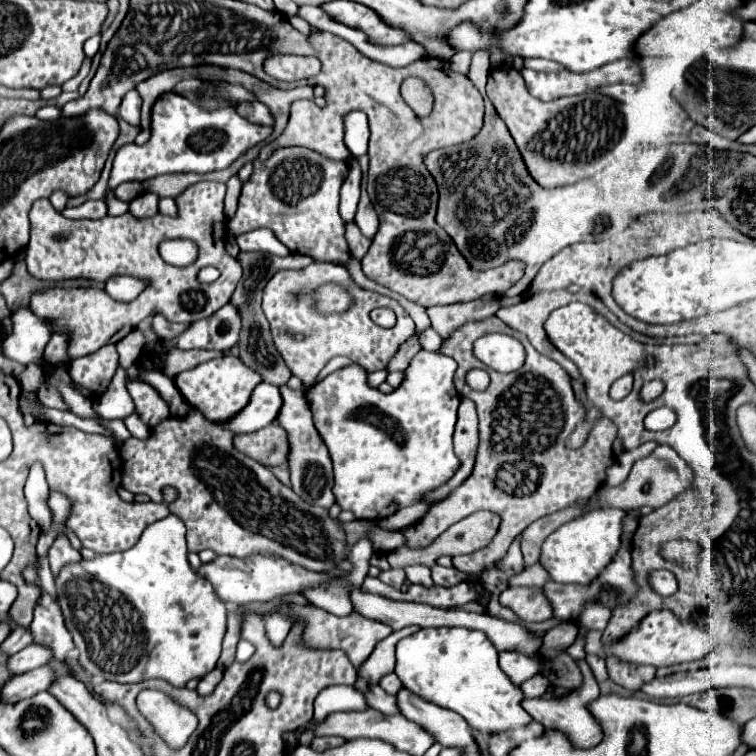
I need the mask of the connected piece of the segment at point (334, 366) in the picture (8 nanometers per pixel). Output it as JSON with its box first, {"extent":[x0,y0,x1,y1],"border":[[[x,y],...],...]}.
{"extent":[315,357,352,383],"border":[[[334,357],[329,361],[329,363],[322,369],[320,374],[318,375],[315,383],[317,381],[322,381],[327,375],[331,372],[336,371],[337,369],[343,368],[352,364],[352,361],[347,357]]]}

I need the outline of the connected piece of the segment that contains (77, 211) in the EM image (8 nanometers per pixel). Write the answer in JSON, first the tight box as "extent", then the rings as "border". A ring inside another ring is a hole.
{"extent":[61,199,107,219],"border":[[[103,199],[97,201],[85,201],[81,207],[65,208],[61,211],[65,217],[87,217],[87,219],[99,219],[107,215],[107,203]]]}

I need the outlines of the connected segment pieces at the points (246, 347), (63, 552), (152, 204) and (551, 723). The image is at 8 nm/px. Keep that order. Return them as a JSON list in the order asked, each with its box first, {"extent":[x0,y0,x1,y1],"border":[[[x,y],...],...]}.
[{"extent":[231,253,313,385],"border":[[[239,253],[237,261],[243,267],[243,277],[241,277],[231,301],[241,311],[241,317],[243,317],[243,329],[241,329],[241,339],[239,339],[239,351],[241,351],[239,357],[243,359],[243,363],[253,367],[253,371],[263,375],[263,381],[273,383],[273,385],[287,383],[291,377],[291,371],[285,365],[279,351],[273,347],[273,339],[269,335],[269,323],[261,311],[261,295],[263,295],[265,283],[275,275],[275,271],[279,271],[279,269],[303,269],[310,265],[313,259],[298,253],[291,253],[285,259],[271,255],[271,253]]]},{"extent":[49,535,81,575],"border":[[[57,535],[55,543],[51,545],[49,549],[49,563],[51,563],[51,571],[53,575],[57,575],[57,571],[61,571],[61,567],[65,563],[75,563],[75,561],[81,561],[81,555],[77,549],[71,547],[67,535]]]},{"extent":[129,191,159,217],"border":[[[143,191],[129,203],[129,211],[137,217],[151,217],[159,211],[157,205],[159,205],[159,197],[151,191]]]},{"extent":[521,659,603,747],"border":[[[585,659],[576,661],[583,675],[583,685],[579,689],[575,689],[571,695],[563,697],[563,699],[545,699],[545,697],[537,697],[537,699],[523,699],[521,707],[535,719],[539,721],[545,729],[557,729],[567,733],[567,737],[577,745],[577,747],[593,747],[603,739],[603,731],[601,727],[597,727],[597,721],[593,719],[593,715],[589,715],[589,709],[585,707],[589,701],[593,701],[600,692],[599,685],[593,677],[593,673]]]}]

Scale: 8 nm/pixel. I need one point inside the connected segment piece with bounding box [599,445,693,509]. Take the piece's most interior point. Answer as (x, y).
(654, 480)

